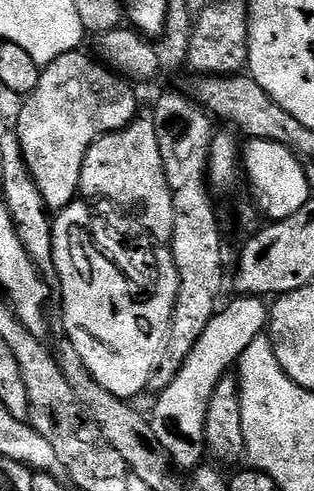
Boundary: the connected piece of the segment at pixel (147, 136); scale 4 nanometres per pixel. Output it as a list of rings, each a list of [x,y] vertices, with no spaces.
[[[137,117],[129,127],[103,135],[90,145],[86,161],[82,161],[80,195],[88,201],[112,202],[136,223],[140,222],[158,242],[167,244],[171,240],[174,233],[174,201],[166,181],[166,169],[152,118]]]

